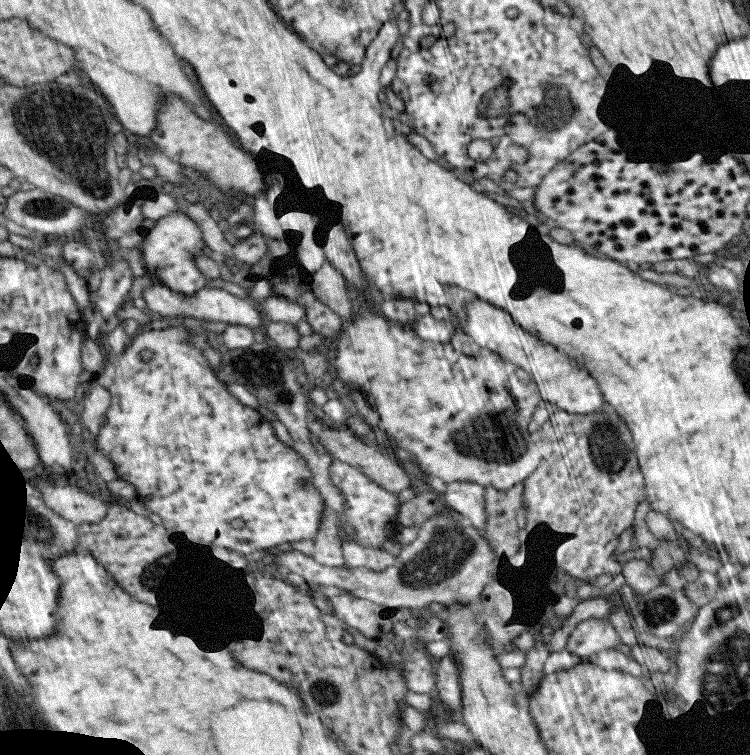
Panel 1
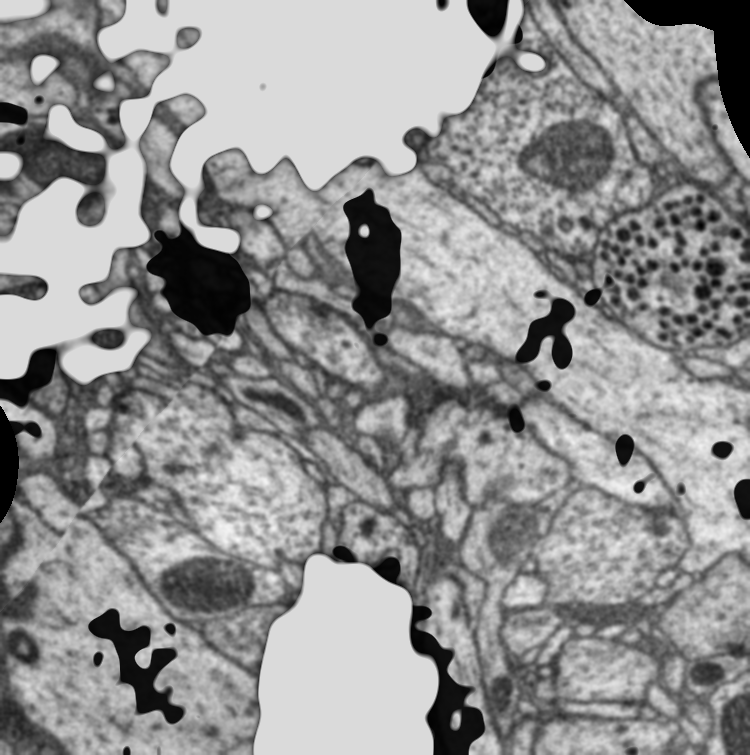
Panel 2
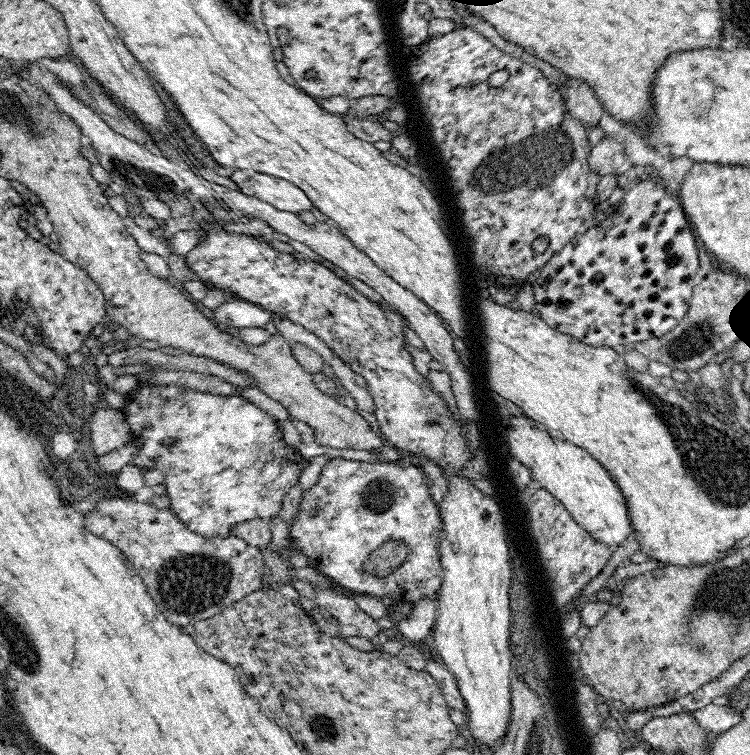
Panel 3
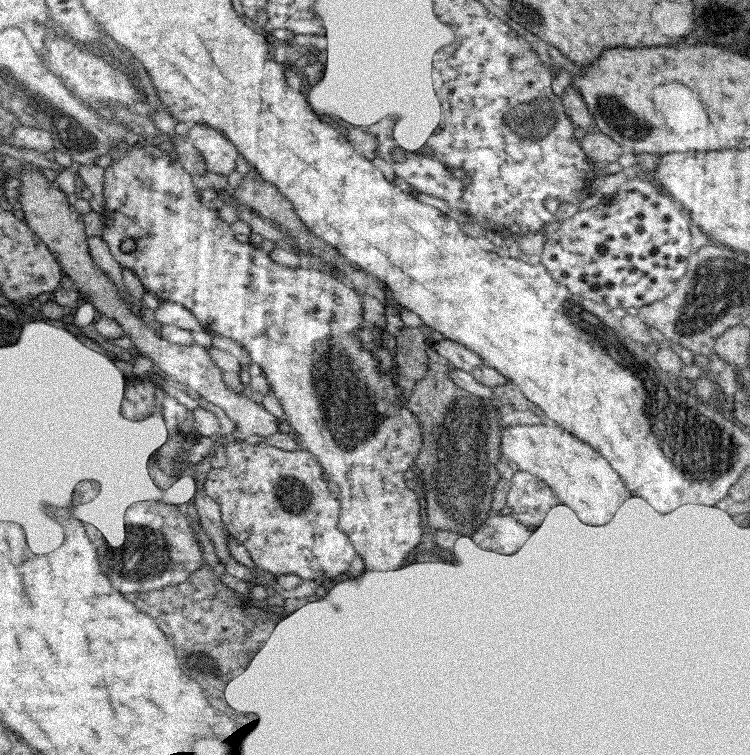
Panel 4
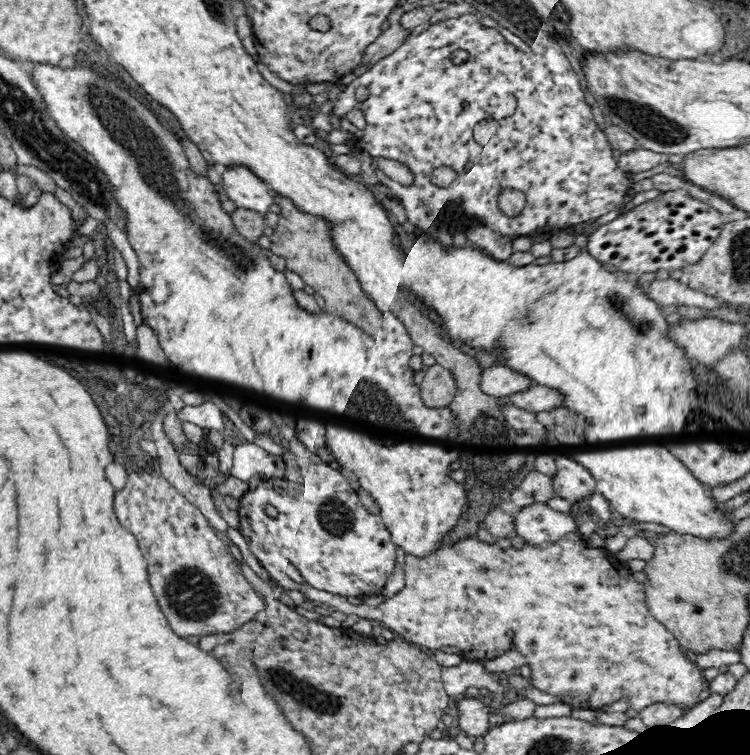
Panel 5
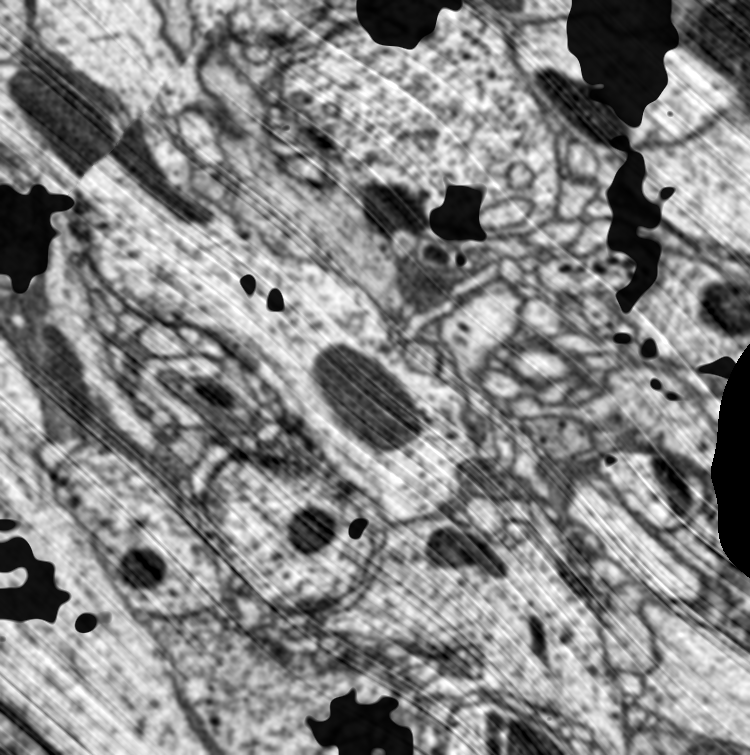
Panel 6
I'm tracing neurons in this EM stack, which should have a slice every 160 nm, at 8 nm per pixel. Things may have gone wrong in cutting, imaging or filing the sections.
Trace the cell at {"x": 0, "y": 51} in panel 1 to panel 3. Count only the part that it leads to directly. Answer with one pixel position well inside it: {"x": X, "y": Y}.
{"x": 20, "y": 28}

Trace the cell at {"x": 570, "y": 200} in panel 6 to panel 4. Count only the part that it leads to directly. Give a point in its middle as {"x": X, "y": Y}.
{"x": 598, "y": 147}

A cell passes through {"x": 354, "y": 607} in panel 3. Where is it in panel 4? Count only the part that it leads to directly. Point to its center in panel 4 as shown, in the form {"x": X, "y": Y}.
{"x": 210, "y": 512}

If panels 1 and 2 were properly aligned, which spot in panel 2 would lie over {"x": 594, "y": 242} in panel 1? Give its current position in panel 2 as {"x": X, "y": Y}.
{"x": 628, "y": 323}

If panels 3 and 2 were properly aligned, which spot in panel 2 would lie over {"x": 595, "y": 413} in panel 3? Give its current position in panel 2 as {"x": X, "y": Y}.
{"x": 658, "y": 414}

